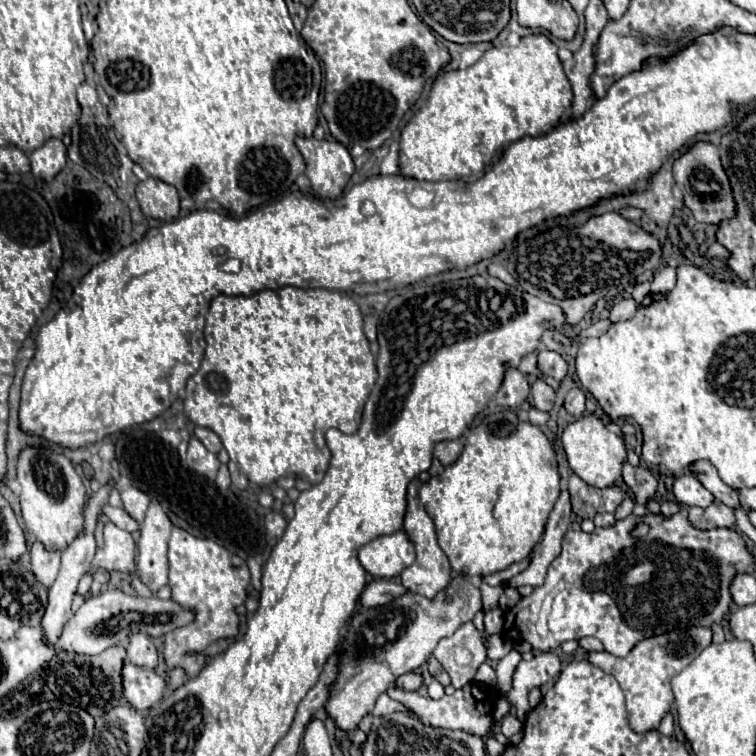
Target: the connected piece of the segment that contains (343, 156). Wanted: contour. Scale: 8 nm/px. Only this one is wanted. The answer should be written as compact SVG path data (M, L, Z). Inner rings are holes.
M296 138L296 146L306 162L306 176L310 178L312 190L324 198L340 198L350 176L354 174L354 160L350 152L336 140Z

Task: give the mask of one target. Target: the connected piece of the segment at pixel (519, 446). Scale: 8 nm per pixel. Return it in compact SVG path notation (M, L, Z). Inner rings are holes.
M510 410L496 412L470 430L462 456L454 464L450 464L438 478L422 484L418 492L420 500L434 520L438 544L456 572L464 576L492 574L524 560L534 550L560 494L560 474L554 456L550 440L536 424L522 422Z

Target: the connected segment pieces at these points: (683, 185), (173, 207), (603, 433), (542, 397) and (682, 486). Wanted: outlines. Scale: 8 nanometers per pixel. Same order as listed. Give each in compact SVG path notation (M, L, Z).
M708 142L694 144L690 148L690 152L686 152L684 156L680 156L674 162L674 180L676 180L676 186L684 194L684 204L692 210L692 214L698 222L720 226L724 222L724 218L730 220L736 216L736 202L732 196L730 180L722 168L716 146L712 146Z
M148 178L136 186L136 198L144 216L160 218L160 220L174 220L180 210L180 196L174 186L158 180Z
M586 414L580 420L568 424L562 434L562 444L568 456L568 464L586 484L596 488L608 488L622 478L622 464L626 462L626 448L618 434L610 432L604 422L594 416Z
M536 380L532 384L532 396L534 396L534 408L546 410L546 412L552 410L556 394L554 394L554 390L544 380Z
M678 476L674 480L672 492L674 492L676 500L680 504L684 504L684 506L700 506L700 508L706 508L714 500L714 496L694 476Z

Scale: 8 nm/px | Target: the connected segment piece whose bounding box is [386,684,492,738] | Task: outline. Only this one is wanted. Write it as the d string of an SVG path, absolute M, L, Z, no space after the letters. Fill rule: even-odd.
M466 684L464 688L456 690L452 696L444 696L440 700L432 700L432 698L424 698L418 692L406 692L402 688L390 686L386 690L386 694L398 702L402 702L406 708L414 710L420 718L420 722L428 724L428 726L440 726L446 730L466 730L470 734L478 734L478 736L486 736L492 730L492 702L486 698L486 692L476 686L476 684ZM486 702L490 702L490 710L486 708Z

